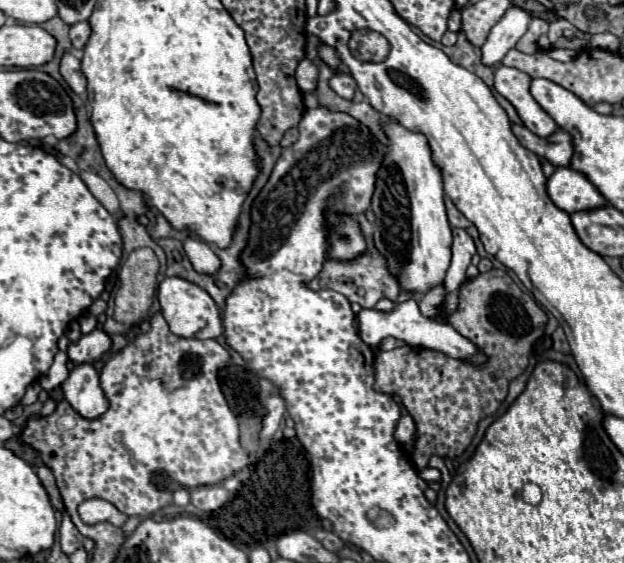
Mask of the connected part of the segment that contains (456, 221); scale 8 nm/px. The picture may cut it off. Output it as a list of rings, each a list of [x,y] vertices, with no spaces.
[[[445,198],[445,206],[447,206],[447,216],[449,216],[449,224],[453,226],[453,228],[469,228],[471,226],[471,222],[455,208],[455,204],[449,200],[449,198]]]

